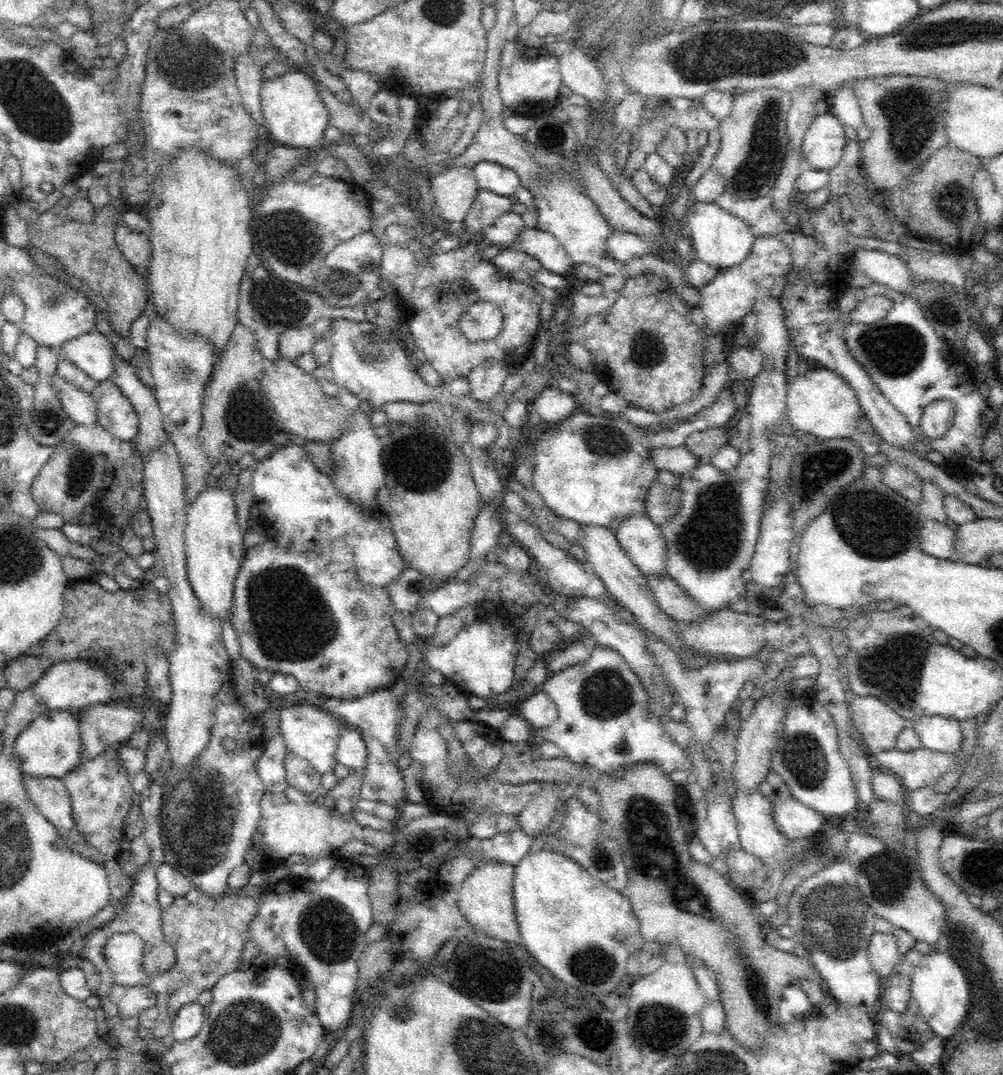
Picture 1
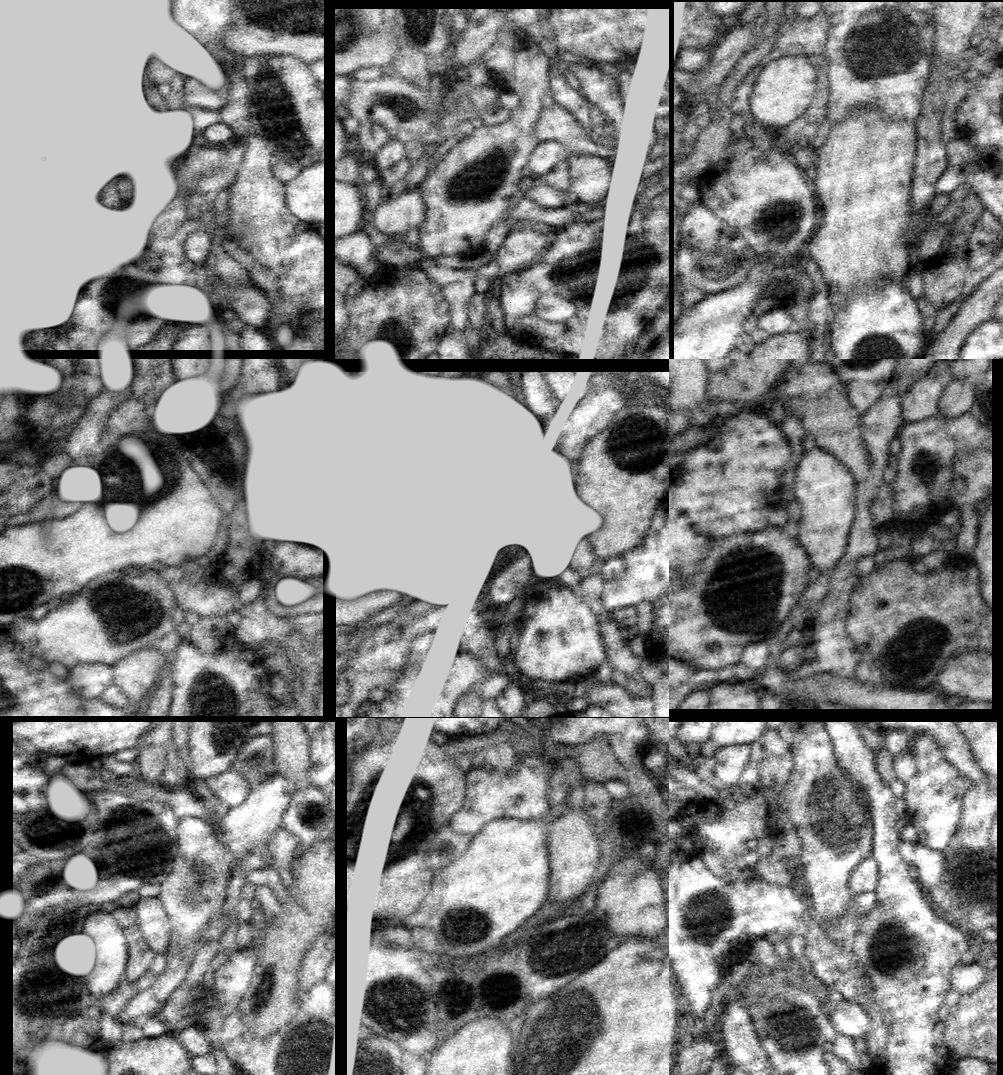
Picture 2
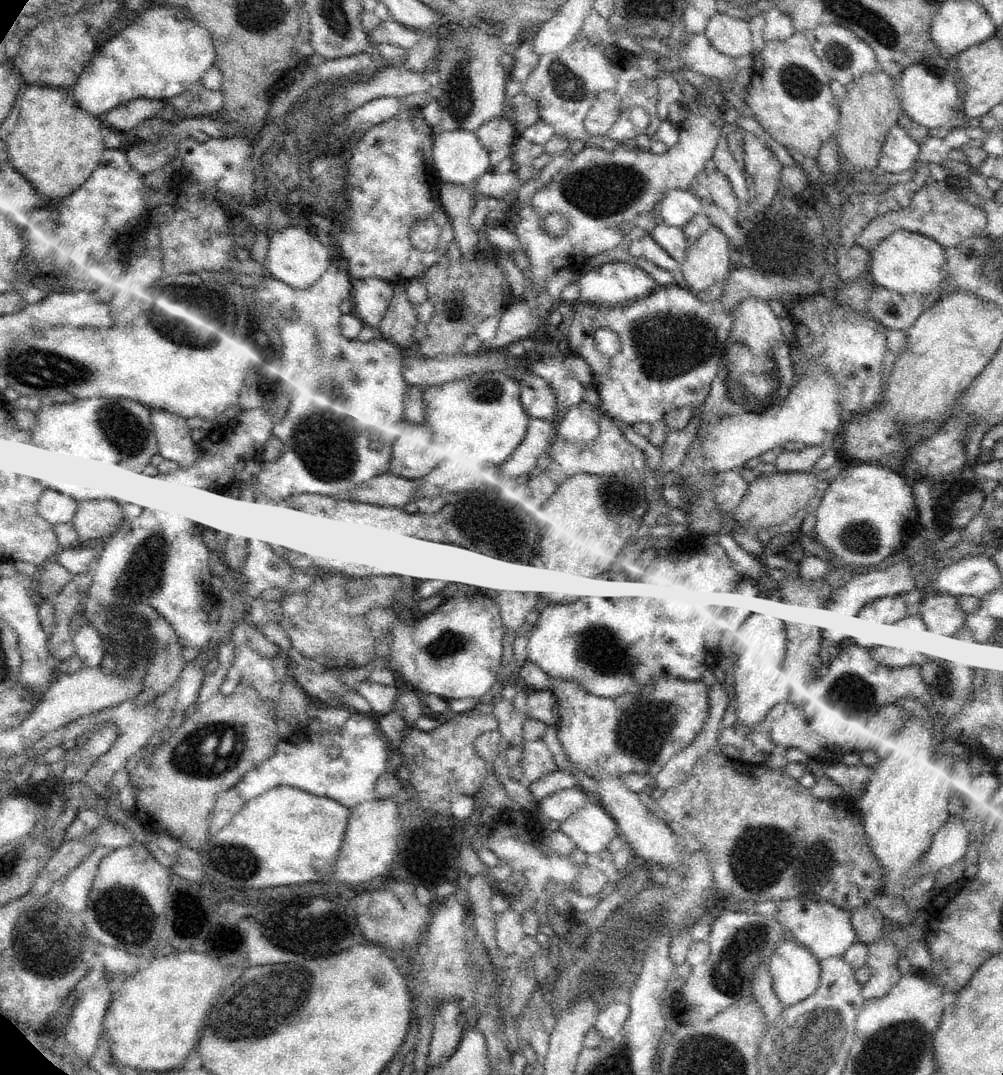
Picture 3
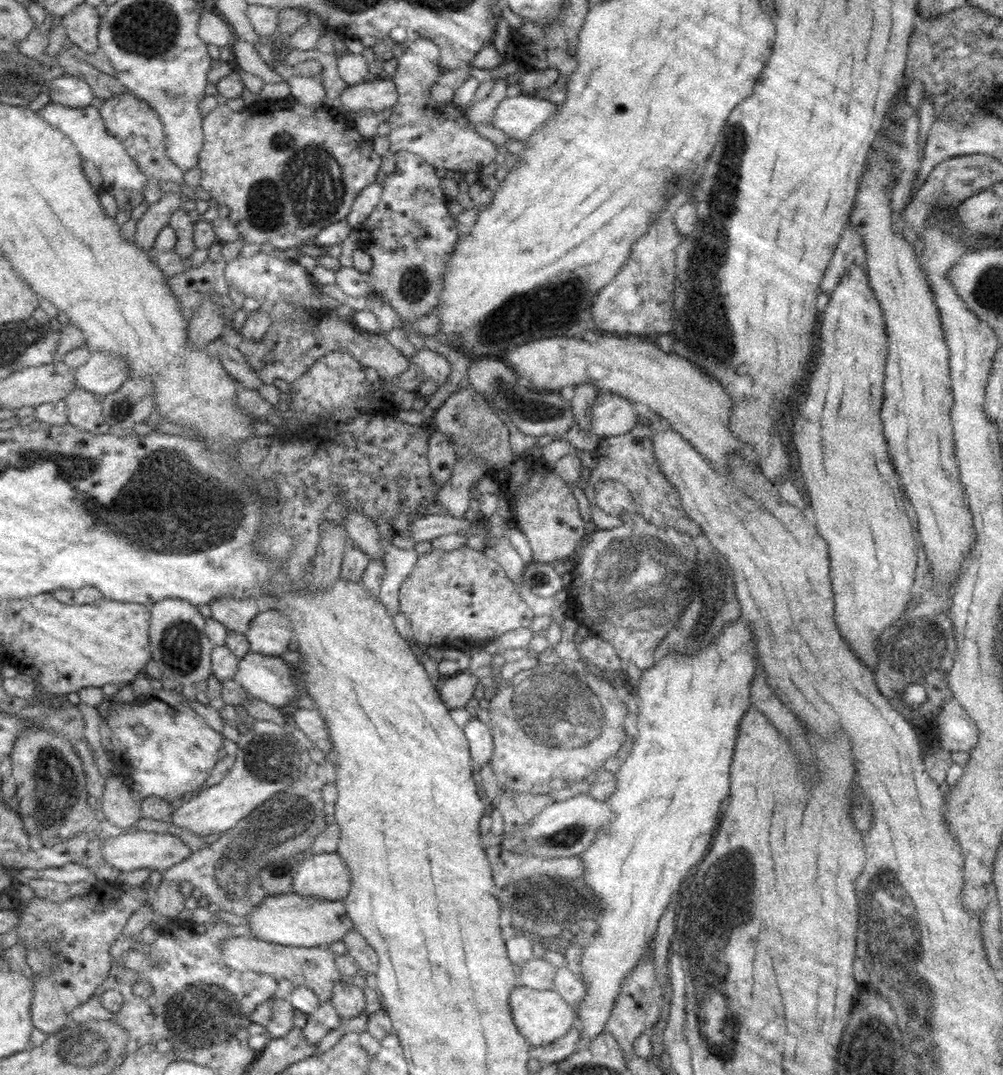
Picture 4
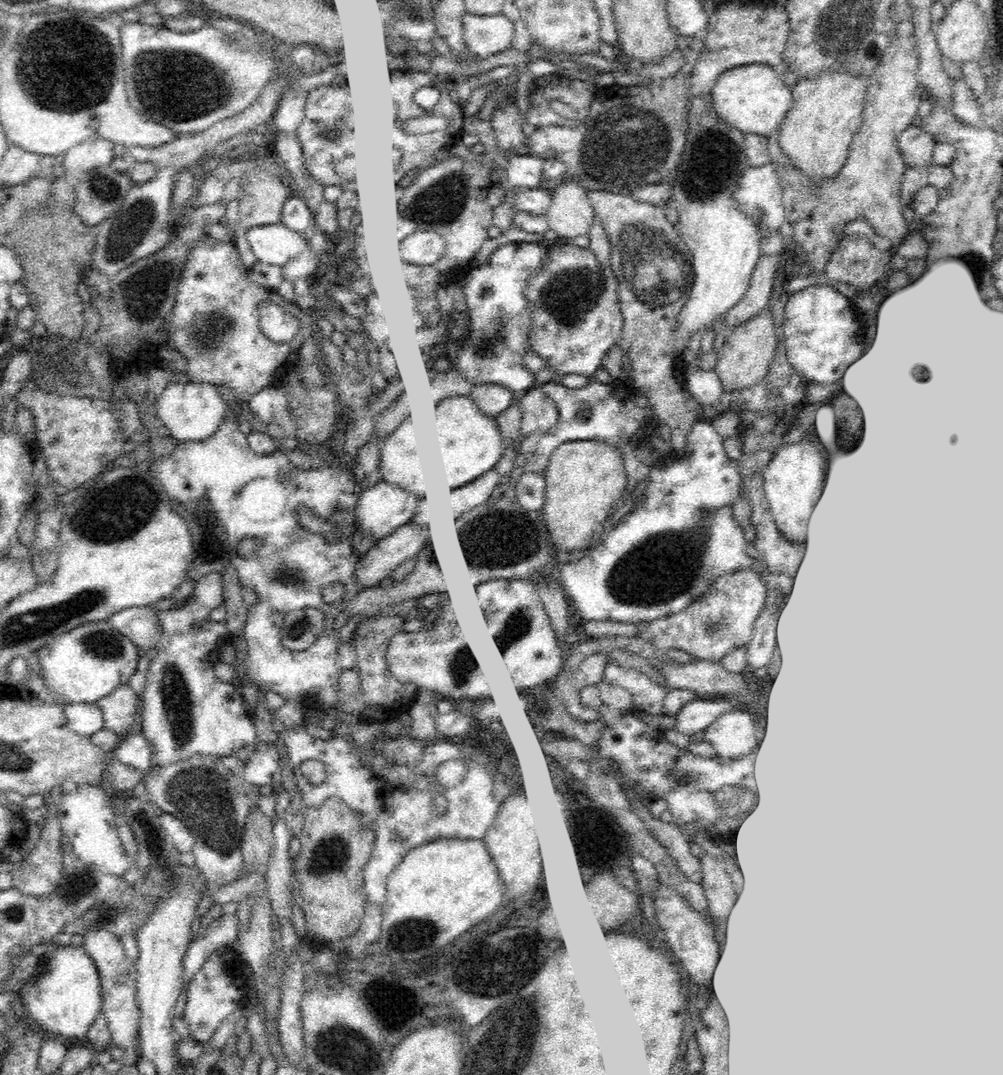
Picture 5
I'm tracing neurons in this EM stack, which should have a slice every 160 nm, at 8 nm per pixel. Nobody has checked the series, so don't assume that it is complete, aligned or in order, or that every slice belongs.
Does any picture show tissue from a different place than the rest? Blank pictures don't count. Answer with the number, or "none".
4

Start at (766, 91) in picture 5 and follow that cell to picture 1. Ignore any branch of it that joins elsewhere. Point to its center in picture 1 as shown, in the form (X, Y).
(293, 115)

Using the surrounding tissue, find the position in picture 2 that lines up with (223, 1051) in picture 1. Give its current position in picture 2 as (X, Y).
(812, 1042)

